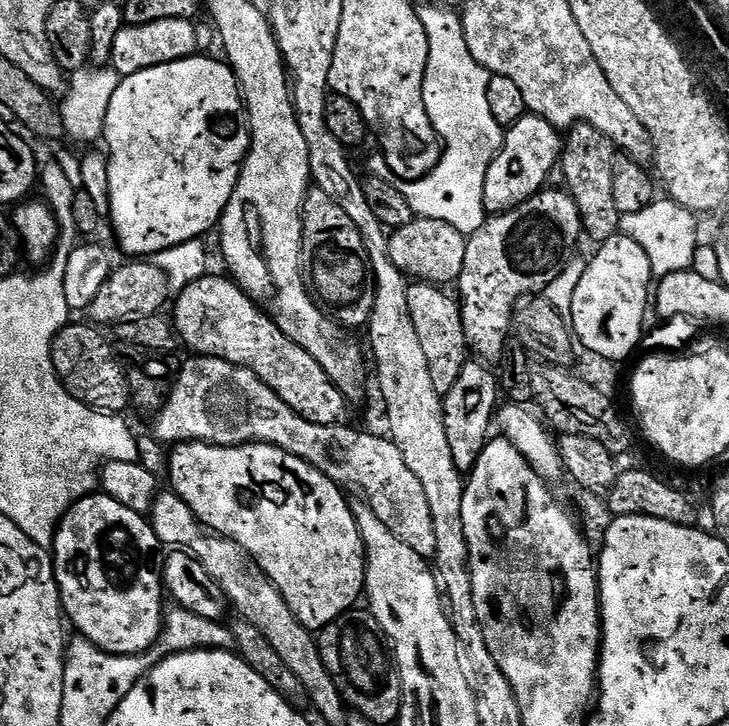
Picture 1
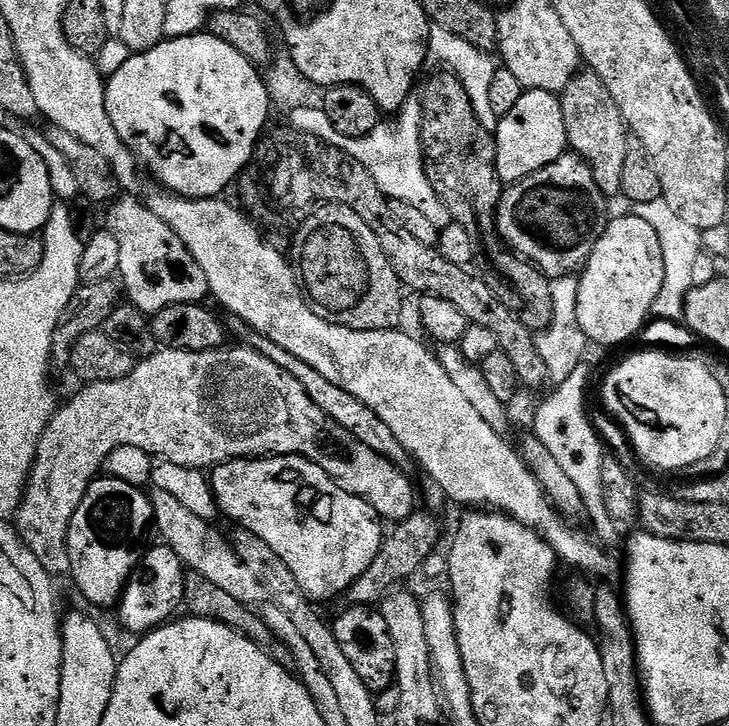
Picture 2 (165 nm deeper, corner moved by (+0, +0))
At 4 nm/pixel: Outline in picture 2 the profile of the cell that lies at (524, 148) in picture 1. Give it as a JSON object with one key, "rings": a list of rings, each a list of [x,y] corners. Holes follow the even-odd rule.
{"rings":[[[527,89],[518,98],[510,114],[499,117],[494,129],[496,142],[496,173],[505,185],[517,184],[530,174],[550,166],[568,148],[566,118],[562,116],[562,106],[557,93],[546,90]]]}

